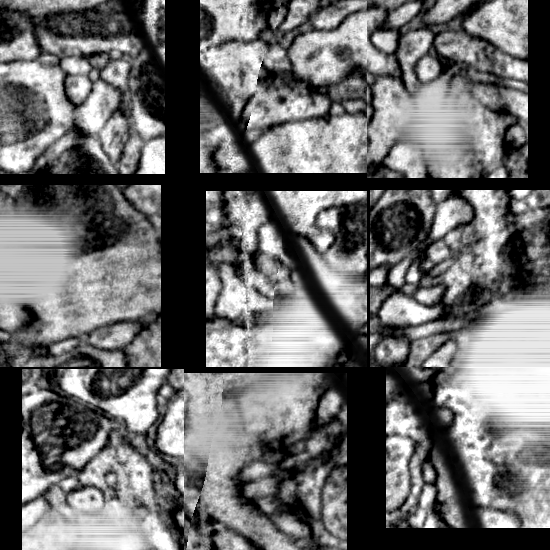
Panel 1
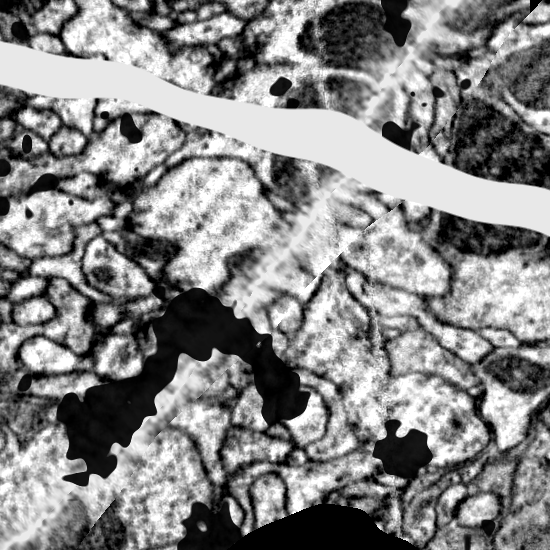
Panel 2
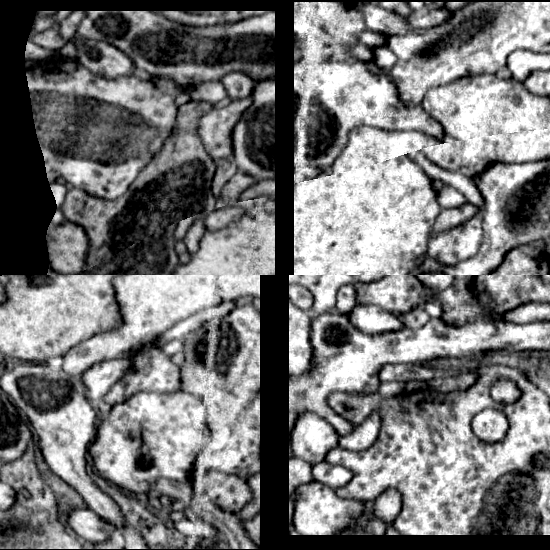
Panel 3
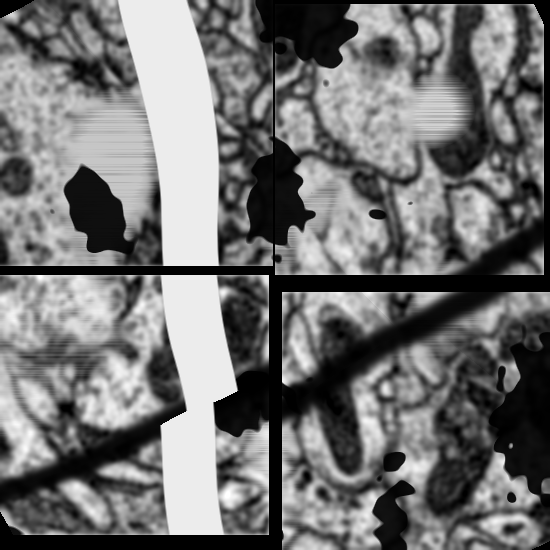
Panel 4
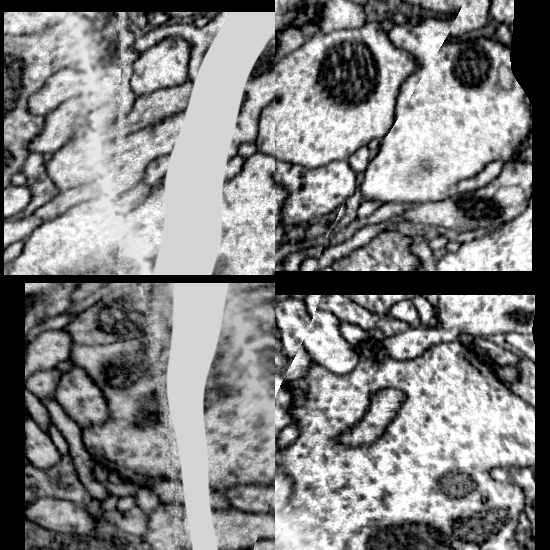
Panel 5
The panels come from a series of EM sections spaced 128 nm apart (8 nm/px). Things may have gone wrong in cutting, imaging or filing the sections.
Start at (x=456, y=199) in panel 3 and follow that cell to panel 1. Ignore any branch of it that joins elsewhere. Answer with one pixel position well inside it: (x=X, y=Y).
(x=392, y=110)

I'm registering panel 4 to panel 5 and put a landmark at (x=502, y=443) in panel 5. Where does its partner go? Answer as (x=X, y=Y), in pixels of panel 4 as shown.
(x=16, y=117)

